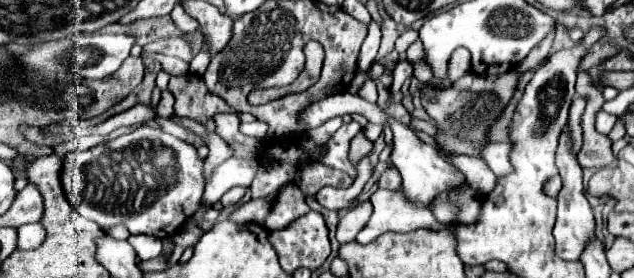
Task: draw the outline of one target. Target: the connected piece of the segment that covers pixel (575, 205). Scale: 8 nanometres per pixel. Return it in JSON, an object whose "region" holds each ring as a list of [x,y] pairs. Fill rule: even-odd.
{"region":[[[569,125],[563,127],[561,137],[559,137],[559,147],[555,153],[555,163],[559,169],[559,175],[563,179],[563,189],[557,195],[557,203],[559,203],[559,211],[557,211],[557,223],[553,229],[557,247],[555,253],[563,259],[563,261],[577,261],[579,259],[579,249],[583,249],[583,241],[587,241],[587,233],[595,231],[595,219],[593,219],[593,211],[591,205],[585,197],[585,187],[583,187],[583,169],[575,159],[575,147],[573,147],[573,139],[571,139],[571,129]]]}

